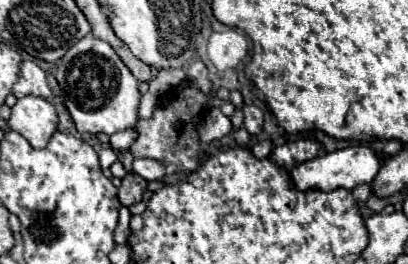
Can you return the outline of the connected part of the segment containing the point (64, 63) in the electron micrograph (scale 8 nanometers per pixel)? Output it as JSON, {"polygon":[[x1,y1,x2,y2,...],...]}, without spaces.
{"polygon":[[92,34,84,36,58,62,56,80,62,88,64,104,78,132,114,134,136,124,140,104,138,80,124,66,124,62,108,42,98,40]]}

